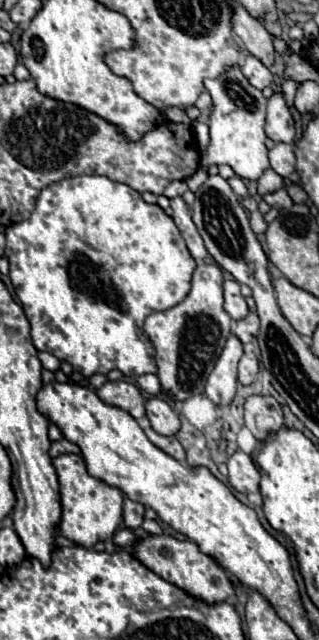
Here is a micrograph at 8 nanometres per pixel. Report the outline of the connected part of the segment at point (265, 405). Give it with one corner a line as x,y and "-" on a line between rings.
249,396
245,402
245,426
257,440
265,440
271,432
281,430
283,410
273,396

